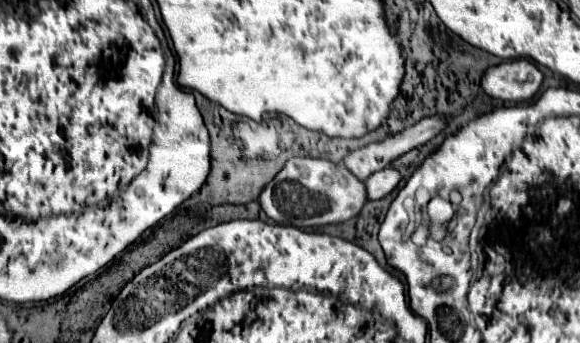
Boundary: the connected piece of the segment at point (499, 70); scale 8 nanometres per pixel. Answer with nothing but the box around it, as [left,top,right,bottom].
[481,59,543,101]

